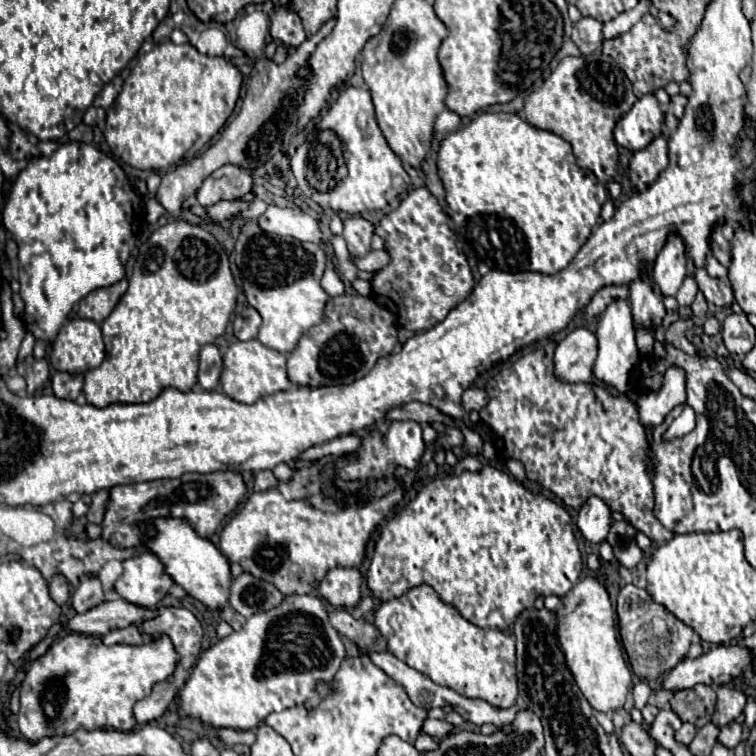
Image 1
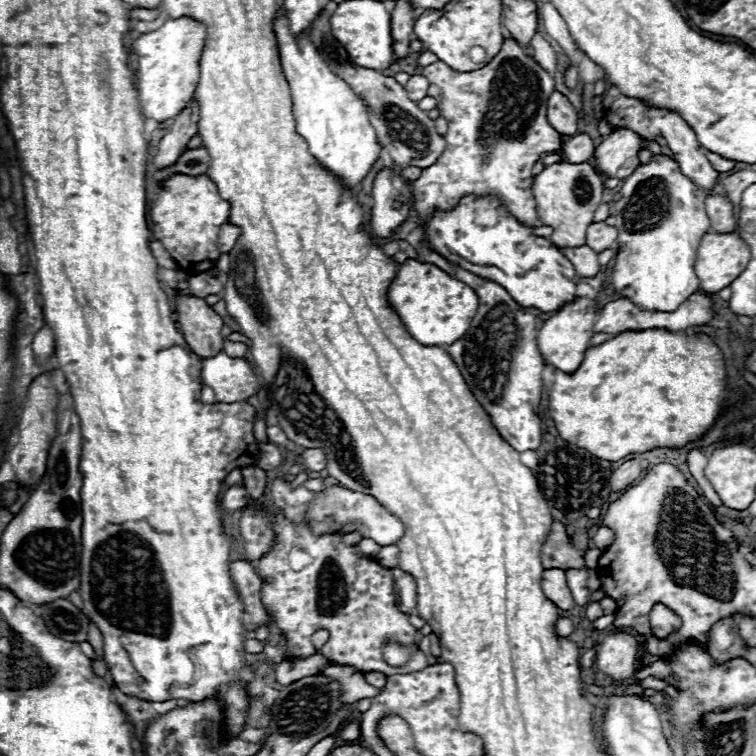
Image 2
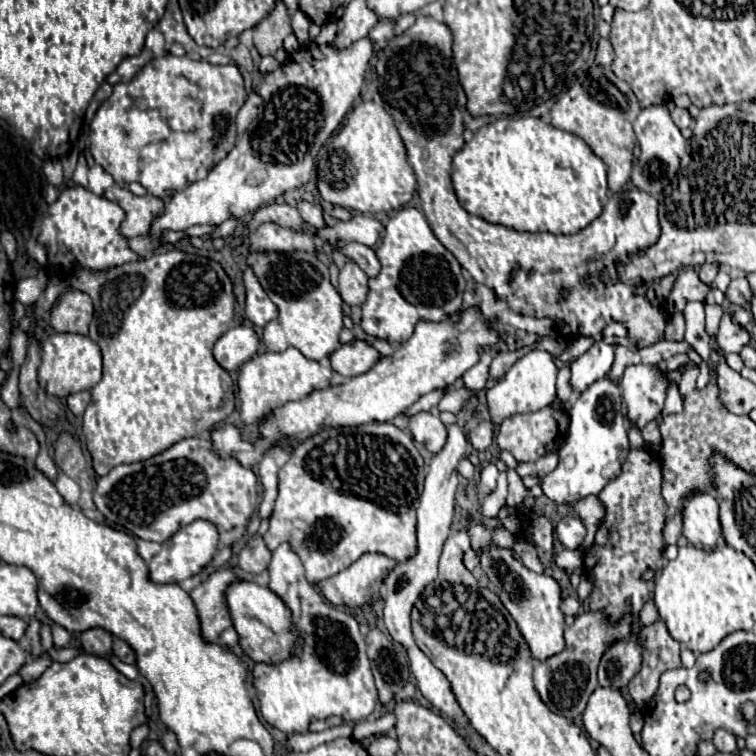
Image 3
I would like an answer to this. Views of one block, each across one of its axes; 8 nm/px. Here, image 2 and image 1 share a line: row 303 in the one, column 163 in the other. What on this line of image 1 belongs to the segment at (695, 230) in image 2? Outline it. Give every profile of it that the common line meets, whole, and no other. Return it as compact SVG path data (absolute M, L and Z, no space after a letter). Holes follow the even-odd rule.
M70 632L30 664L20 686L20 732L26 740L40 740L44 736L72 734L78 728L112 726L116 730L132 730L136 726L132 706L146 698L156 682L170 678L176 662L180 662L180 654L176 654L166 634L152 638L150 644L106 646L98 636Z

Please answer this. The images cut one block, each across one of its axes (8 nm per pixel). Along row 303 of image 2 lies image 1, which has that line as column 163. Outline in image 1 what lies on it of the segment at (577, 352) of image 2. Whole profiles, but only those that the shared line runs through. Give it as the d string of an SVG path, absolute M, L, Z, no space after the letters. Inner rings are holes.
M142 552L140 556L122 562L124 572L114 582L114 590L120 598L130 604L154 608L174 584L164 572L162 562L152 552Z

